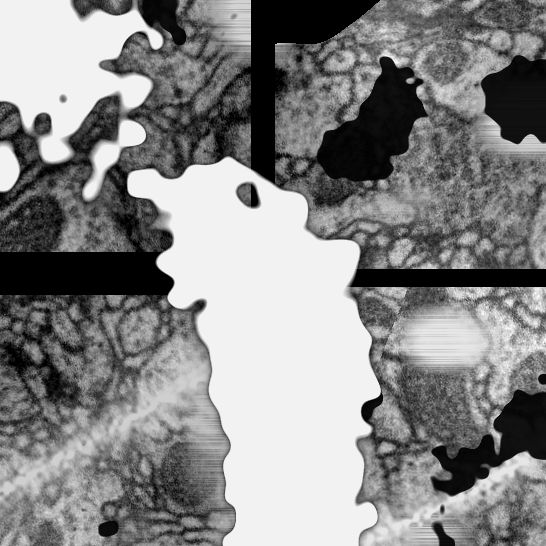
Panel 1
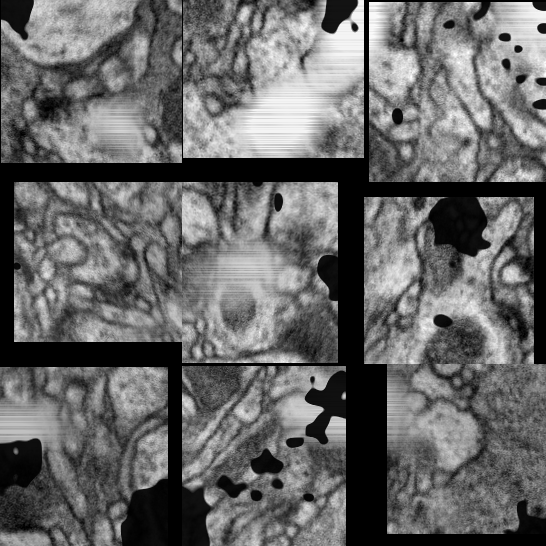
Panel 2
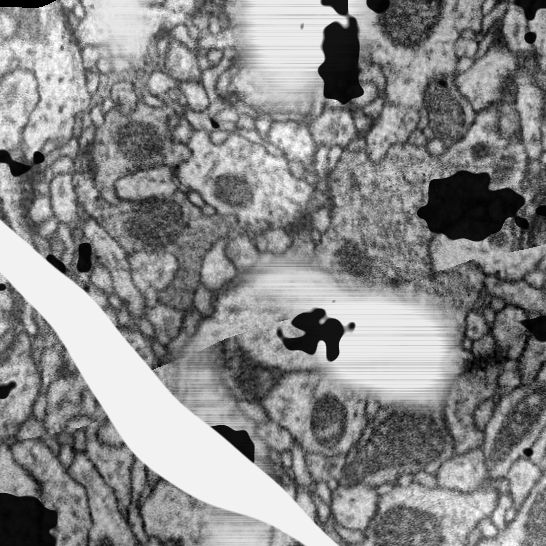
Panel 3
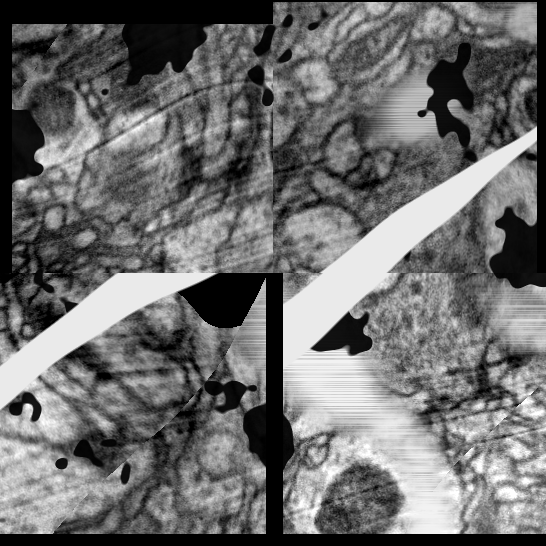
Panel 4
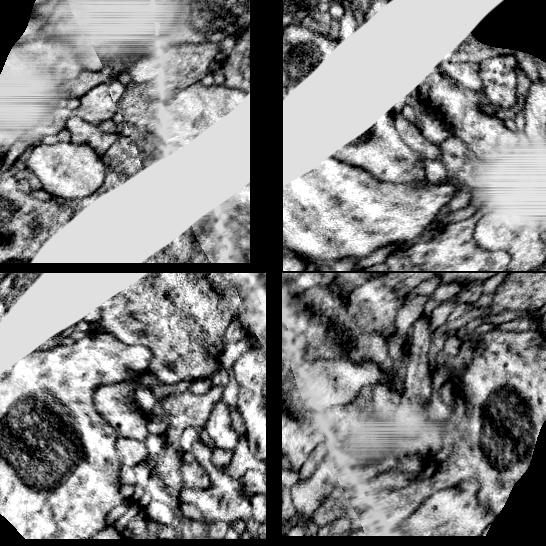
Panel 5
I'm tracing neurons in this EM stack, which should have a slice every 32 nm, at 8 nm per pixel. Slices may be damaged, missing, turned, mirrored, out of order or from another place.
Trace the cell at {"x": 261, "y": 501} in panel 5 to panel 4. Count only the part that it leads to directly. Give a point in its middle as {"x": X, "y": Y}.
{"x": 54, "y": 220}

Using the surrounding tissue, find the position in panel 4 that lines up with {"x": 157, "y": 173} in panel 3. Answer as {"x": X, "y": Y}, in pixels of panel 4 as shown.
{"x": 123, "y": 141}

